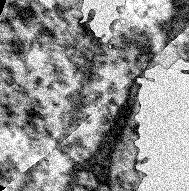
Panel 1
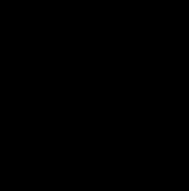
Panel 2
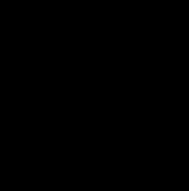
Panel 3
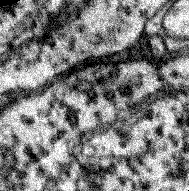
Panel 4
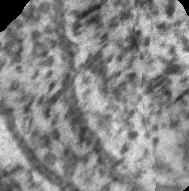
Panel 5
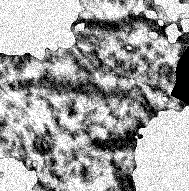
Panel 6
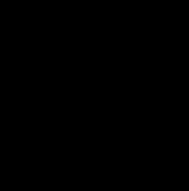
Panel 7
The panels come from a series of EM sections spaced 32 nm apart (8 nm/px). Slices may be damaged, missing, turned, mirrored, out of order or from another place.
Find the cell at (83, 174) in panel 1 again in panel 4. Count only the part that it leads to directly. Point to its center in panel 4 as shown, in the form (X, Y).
(156, 45)

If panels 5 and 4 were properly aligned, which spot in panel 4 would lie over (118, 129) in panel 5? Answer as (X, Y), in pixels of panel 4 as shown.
(144, 129)

